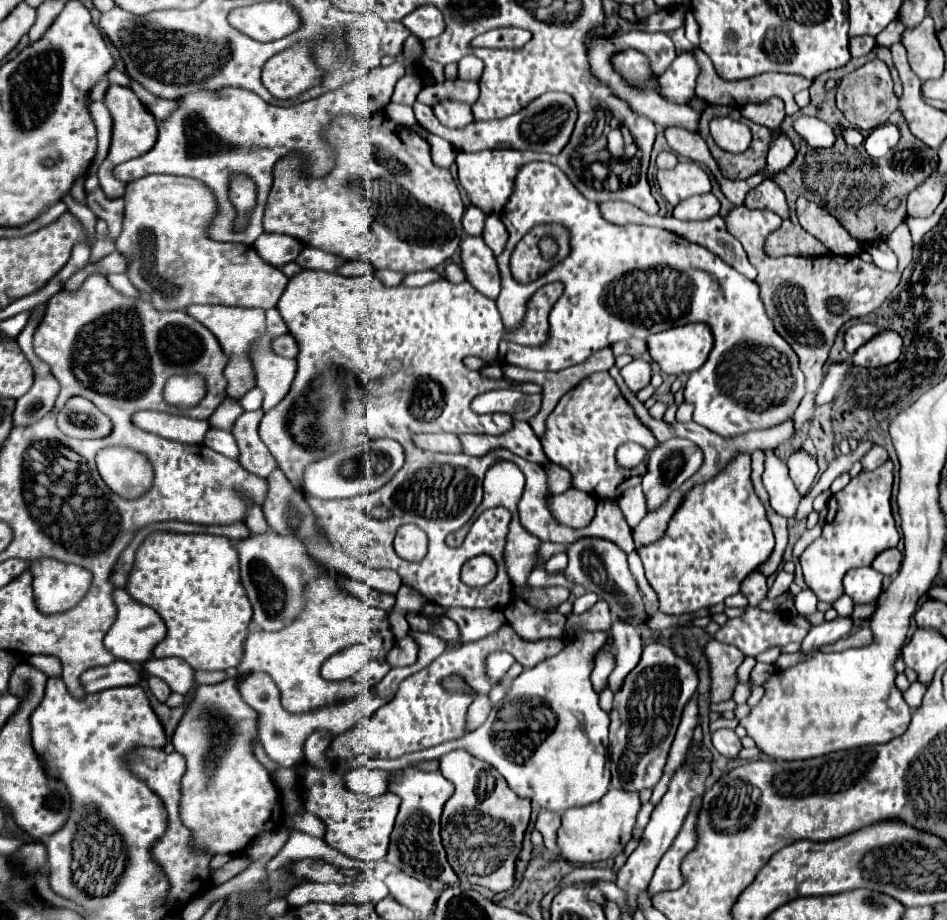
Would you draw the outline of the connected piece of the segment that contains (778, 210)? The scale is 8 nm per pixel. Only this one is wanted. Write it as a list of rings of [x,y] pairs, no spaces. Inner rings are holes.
[[[763,180],[763,184],[749,190],[749,194],[745,196],[745,206],[747,208],[767,208],[775,212],[777,216],[781,216],[783,220],[789,214],[785,194],[773,180]]]

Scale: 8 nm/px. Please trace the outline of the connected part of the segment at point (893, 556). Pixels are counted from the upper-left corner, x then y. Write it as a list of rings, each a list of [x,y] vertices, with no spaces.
[[[889,548],[885,552],[881,552],[875,560],[873,560],[873,568],[885,576],[893,576],[899,568],[901,568],[901,560],[903,560],[903,554],[897,550],[897,548]]]

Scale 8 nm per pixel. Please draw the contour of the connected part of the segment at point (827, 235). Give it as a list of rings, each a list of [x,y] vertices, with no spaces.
[[[801,196],[796,201],[796,214],[801,226],[813,234],[831,254],[855,256],[861,252],[861,244],[845,232],[845,228],[819,204]]]

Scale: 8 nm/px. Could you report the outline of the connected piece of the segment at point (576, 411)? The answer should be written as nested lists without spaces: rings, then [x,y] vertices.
[[[609,372],[591,374],[573,390],[563,394],[545,424],[547,430],[541,436],[545,456],[571,474],[573,488],[587,492],[595,500],[617,500],[621,492],[641,484],[641,478],[646,474],[645,461],[630,470],[623,470],[615,462],[615,450],[620,445],[635,442],[648,450],[657,445],[651,430],[638,420]]]

